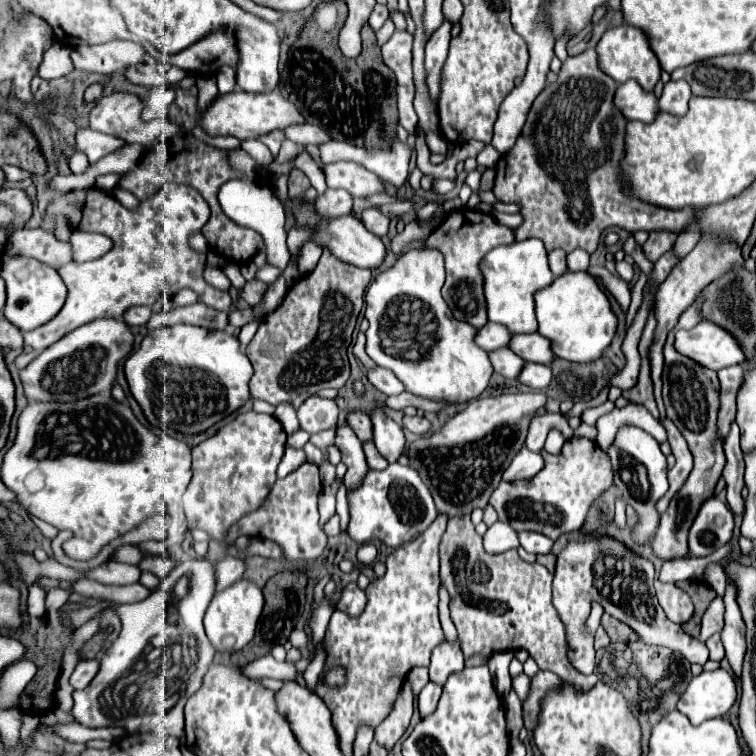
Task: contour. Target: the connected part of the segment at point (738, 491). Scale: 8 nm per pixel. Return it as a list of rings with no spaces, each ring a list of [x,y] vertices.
[[[734,422],[730,428],[730,434],[724,440],[724,452],[726,452],[726,466],[724,466],[724,480],[728,488],[728,506],[734,514],[744,514],[744,458],[740,450],[740,428]]]

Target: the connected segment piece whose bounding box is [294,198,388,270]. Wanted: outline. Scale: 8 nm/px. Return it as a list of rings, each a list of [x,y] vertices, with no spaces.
[[[300,198],[294,206],[294,212],[296,212],[296,224],[306,224],[310,226],[312,230],[316,230],[316,236],[314,240],[320,244],[320,246],[328,246],[332,250],[332,254],[348,264],[354,264],[354,266],[360,266],[360,268],[380,268],[384,258],[386,258],[386,246],[382,244],[382,240],[378,236],[372,236],[372,232],[368,232],[364,228],[364,224],[360,224],[360,218],[354,218],[354,216],[340,216],[332,222],[326,222],[326,220],[320,220],[314,212],[314,206],[308,206],[308,204],[302,204]]]

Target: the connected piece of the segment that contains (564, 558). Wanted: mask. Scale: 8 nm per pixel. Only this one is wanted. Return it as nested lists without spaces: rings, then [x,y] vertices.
[[[600,538],[600,540],[580,540],[580,542],[570,542],[558,556],[556,572],[554,572],[554,606],[566,624],[568,630],[568,658],[572,666],[578,668],[578,672],[592,674],[594,664],[592,664],[592,650],[588,648],[578,648],[578,630],[584,628],[584,622],[590,614],[590,608],[594,602],[598,602],[606,614],[618,618],[626,626],[630,626],[638,640],[652,644],[652,646],[664,646],[680,652],[684,658],[690,662],[706,664],[708,660],[708,648],[704,642],[698,638],[688,636],[682,626],[672,624],[658,600],[656,594],[652,592],[652,582],[654,582],[654,566],[652,562],[634,556],[630,550],[626,550],[620,542],[612,538]]]

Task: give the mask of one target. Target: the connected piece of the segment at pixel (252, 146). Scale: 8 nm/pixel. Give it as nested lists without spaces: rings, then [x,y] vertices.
[[[246,140],[246,142],[242,142],[240,144],[260,166],[268,166],[268,164],[272,164],[272,160],[274,160],[274,156],[272,156],[272,152],[268,150],[268,146],[264,146],[260,140]]]

